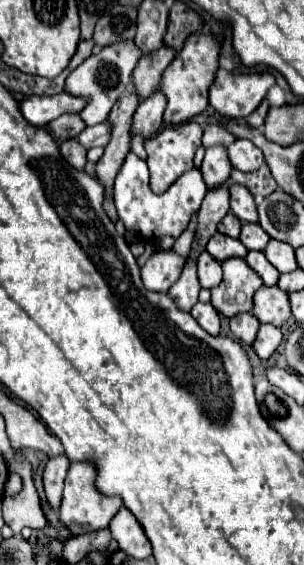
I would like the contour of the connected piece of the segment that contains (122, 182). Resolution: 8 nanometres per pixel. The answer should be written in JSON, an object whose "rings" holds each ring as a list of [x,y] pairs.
{"rings":[[[128,152],[122,170],[116,176],[114,186],[114,204],[118,210],[120,220],[124,222],[128,232],[134,232],[144,242],[156,242],[162,236],[178,238],[186,226],[190,224],[192,216],[198,212],[202,200],[206,194],[206,184],[202,180],[202,174],[198,168],[188,170],[184,176],[180,176],[166,192],[154,194],[148,184],[148,166],[144,160],[140,160],[134,152]]]}

